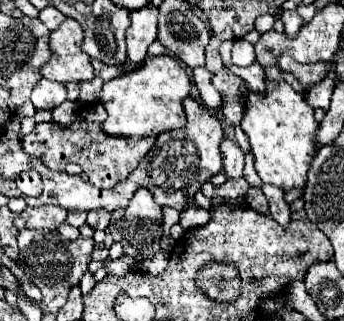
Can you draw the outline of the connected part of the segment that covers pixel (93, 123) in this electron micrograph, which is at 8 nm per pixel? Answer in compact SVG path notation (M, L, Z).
M94 102L78 114L72 126L62 128L54 122L36 124L36 128L22 138L22 148L40 158L44 166L50 170L64 170L66 164L74 162L82 166L82 170L88 174L90 182L98 188L114 188L118 182L124 182L128 174L138 166L138 162L146 156L146 152L152 148L156 138L114 138L102 132L102 122L106 120L106 110L100 102Z

